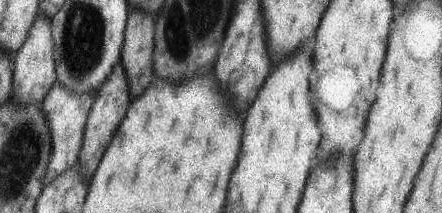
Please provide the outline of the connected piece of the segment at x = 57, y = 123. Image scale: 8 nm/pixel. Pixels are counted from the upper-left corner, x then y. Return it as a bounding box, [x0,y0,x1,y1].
[41,80,94,186]

